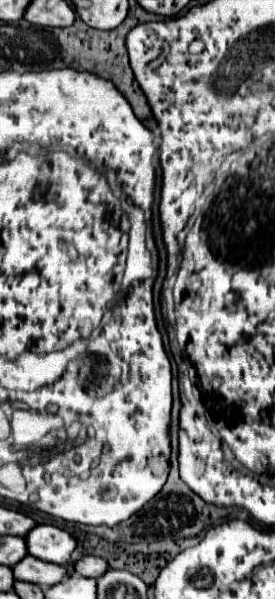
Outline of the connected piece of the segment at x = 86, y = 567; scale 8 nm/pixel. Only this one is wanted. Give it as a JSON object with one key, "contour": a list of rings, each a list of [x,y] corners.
{"contour":[[[91,555],[91,557],[79,559],[79,561],[75,563],[75,569],[77,569],[81,575],[85,575],[85,577],[99,577],[99,575],[107,573],[109,563],[107,563],[103,557]]]}

